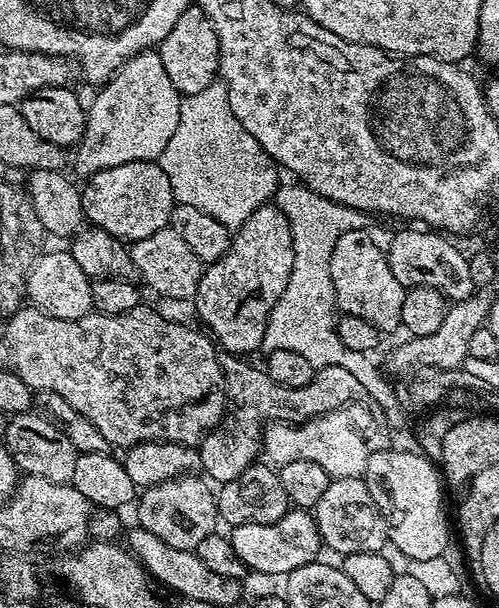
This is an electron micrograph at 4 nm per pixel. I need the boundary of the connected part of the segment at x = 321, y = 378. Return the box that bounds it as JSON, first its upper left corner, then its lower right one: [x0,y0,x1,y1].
[199,351,357,485]

